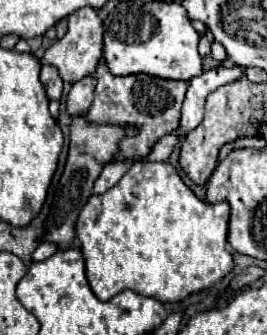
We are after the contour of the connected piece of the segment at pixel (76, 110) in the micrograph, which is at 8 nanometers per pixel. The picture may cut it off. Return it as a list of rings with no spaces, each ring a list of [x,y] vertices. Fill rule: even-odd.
[[[86,75],[84,79],[80,79],[72,85],[72,91],[70,91],[68,103],[66,103],[66,109],[72,117],[88,113],[92,99],[94,99],[94,87],[96,87],[96,79],[92,75]]]

